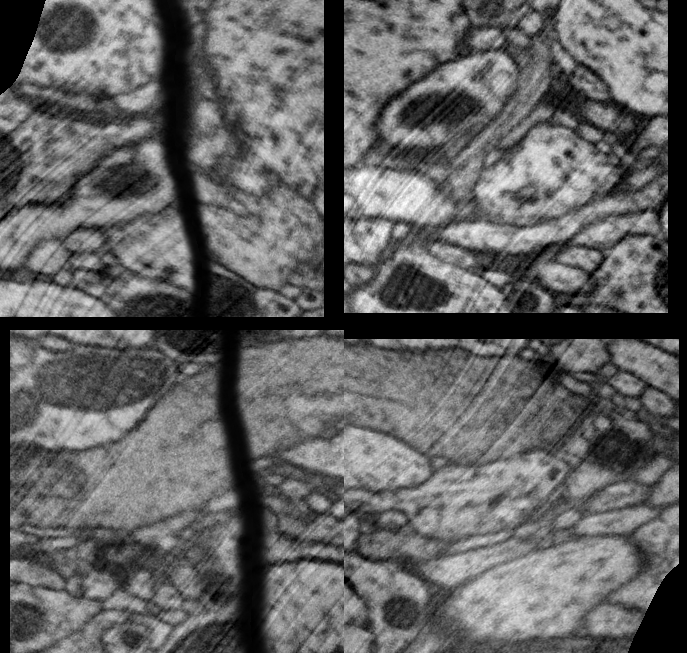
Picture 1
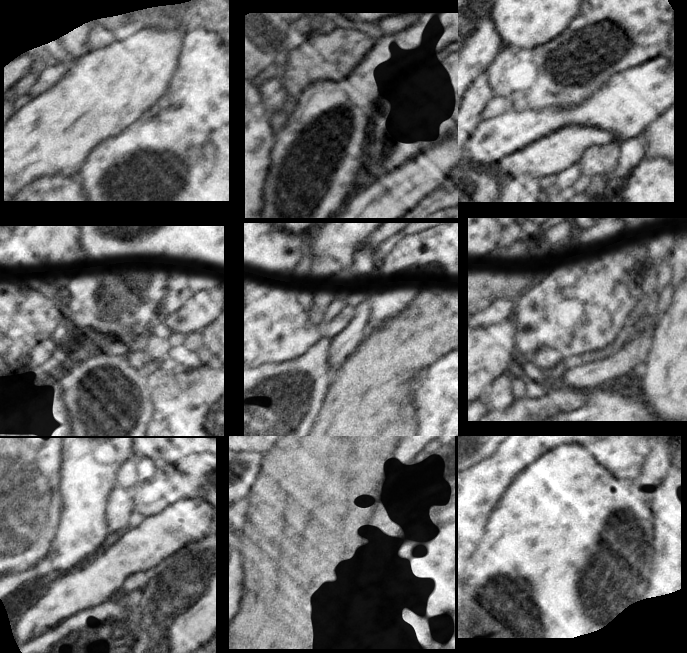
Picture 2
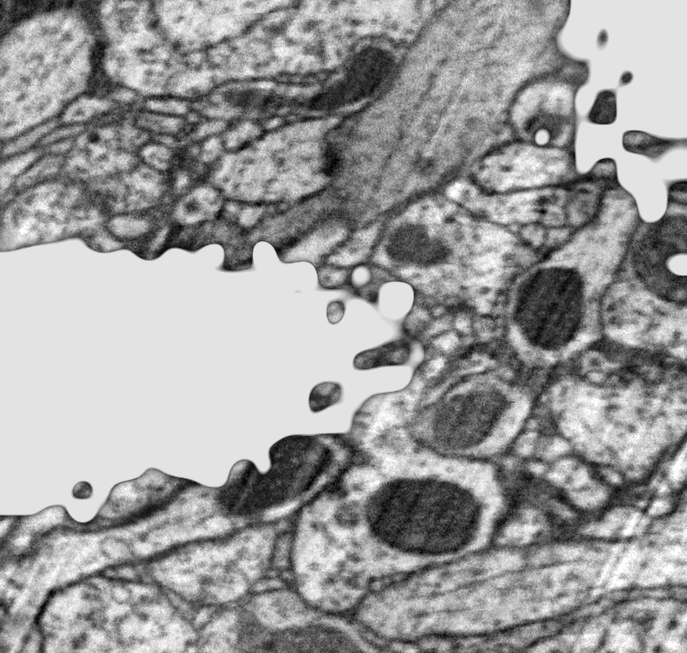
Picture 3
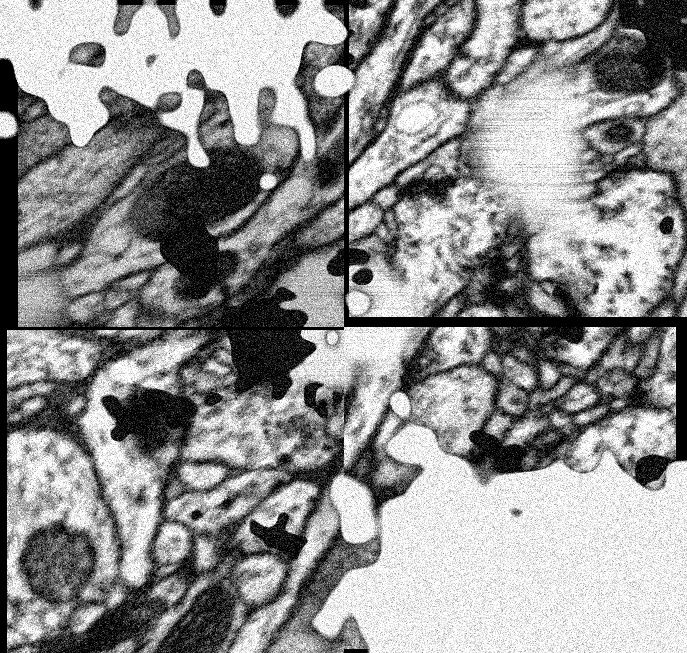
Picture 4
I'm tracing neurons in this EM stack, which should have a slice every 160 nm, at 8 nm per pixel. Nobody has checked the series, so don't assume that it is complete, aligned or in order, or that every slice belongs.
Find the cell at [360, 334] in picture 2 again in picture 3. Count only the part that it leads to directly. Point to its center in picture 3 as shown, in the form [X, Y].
[354, 253]

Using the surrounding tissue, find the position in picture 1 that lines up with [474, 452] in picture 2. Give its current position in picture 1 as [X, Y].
[304, 523]

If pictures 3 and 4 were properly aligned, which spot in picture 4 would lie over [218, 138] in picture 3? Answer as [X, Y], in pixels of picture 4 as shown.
[531, 399]

